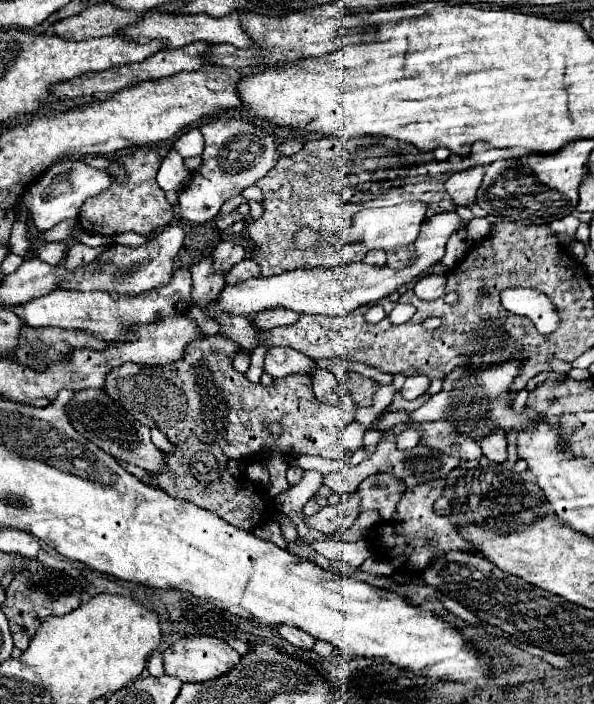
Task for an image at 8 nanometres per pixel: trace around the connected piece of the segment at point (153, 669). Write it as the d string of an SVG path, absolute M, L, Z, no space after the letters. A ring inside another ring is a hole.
M154 653L147 663L150 675L159 677L164 674L163 657L161 653Z

